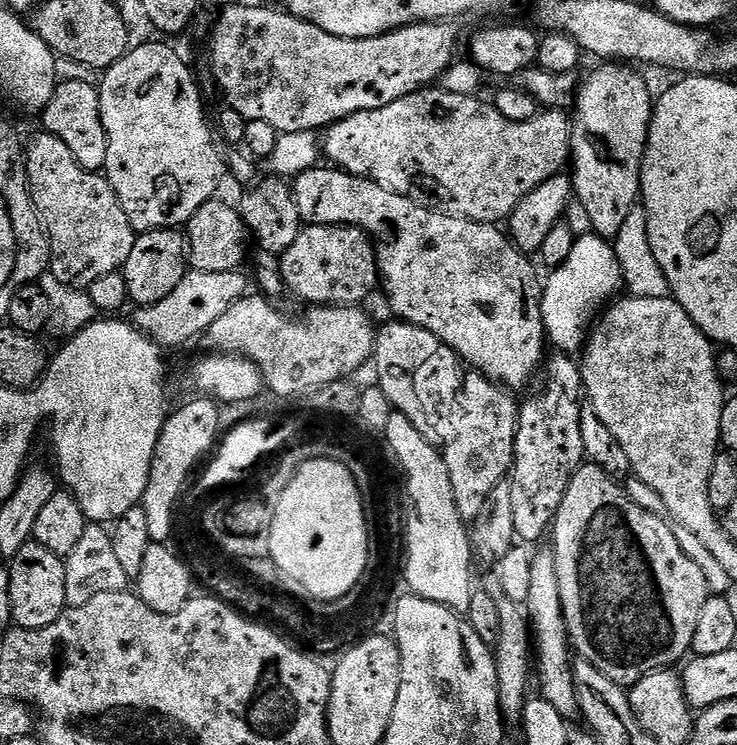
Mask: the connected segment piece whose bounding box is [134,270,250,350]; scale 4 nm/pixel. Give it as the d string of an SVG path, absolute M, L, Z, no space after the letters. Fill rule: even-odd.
M185 271L182 282L162 298L162 302L146 304L135 309L134 323L144 335L155 340L161 349L176 348L188 344L192 339L201 337L205 330L218 320L234 304L249 295L248 280L243 271L226 274L202 274Z

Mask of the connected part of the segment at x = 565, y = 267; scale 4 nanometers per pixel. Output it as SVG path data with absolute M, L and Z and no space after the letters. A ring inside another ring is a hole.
M595 234L577 236L575 242L572 243L570 254L566 254L560 267L551 269L547 275L542 284L544 290L542 294L542 322L544 323L547 343L551 347L553 344L556 347L553 349L560 354L579 353L588 342L594 321L601 315L605 305L617 295L615 292L621 291L622 288L620 262L615 256L613 245Z

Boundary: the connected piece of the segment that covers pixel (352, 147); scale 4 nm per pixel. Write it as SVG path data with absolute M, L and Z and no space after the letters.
M429 86L390 102L390 106L355 112L328 125L322 136L323 155L341 172L378 182L447 216L499 225L507 221L517 202L530 190L565 171L570 160L572 125L560 110L540 110L526 122L514 122L498 114L495 103L483 104L480 99L479 95L450 94L439 86Z

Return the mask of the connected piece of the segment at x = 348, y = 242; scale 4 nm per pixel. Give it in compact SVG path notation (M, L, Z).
M310 224L301 227L298 238L294 238L294 242L291 243L290 248L285 252L279 253L278 260L278 271L280 278L285 289L288 288L297 296L300 300L305 300L305 305L308 306L360 306L365 302L364 299L372 292L372 287L377 287L378 284L378 273L376 270L376 245L373 244L372 240L361 228L351 228L345 224Z

